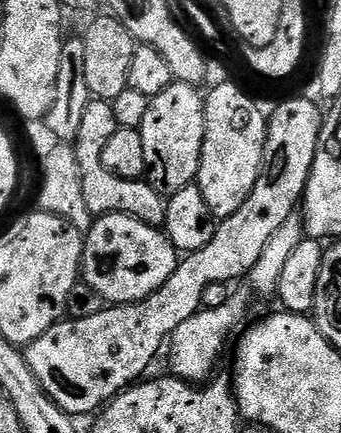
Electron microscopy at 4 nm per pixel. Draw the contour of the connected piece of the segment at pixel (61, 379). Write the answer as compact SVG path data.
M295 97L292 101L283 101L275 110L270 110L267 123L267 138L261 171L257 175L257 183L253 183L253 191L249 191L249 199L237 207L233 215L222 218L216 224L213 239L201 247L201 251L186 254L176 265L173 275L153 295L143 301L134 301L128 305L111 305L97 315L89 315L89 319L64 319L58 321L45 335L33 339L26 346L25 356L29 363L29 371L37 375L37 383L48 393L66 413L91 413L102 410L105 402L119 396L124 389L136 384L144 376L143 373L151 365L155 356L168 344L170 335L185 323L193 314L203 308L205 287L227 285L238 279L246 278L251 272L253 263L261 259L261 250L269 244L269 238L280 229L285 219L296 216L300 208L303 193L307 190L307 180L313 167L313 159L317 151L317 143L321 135L324 114L311 101L303 97Z

